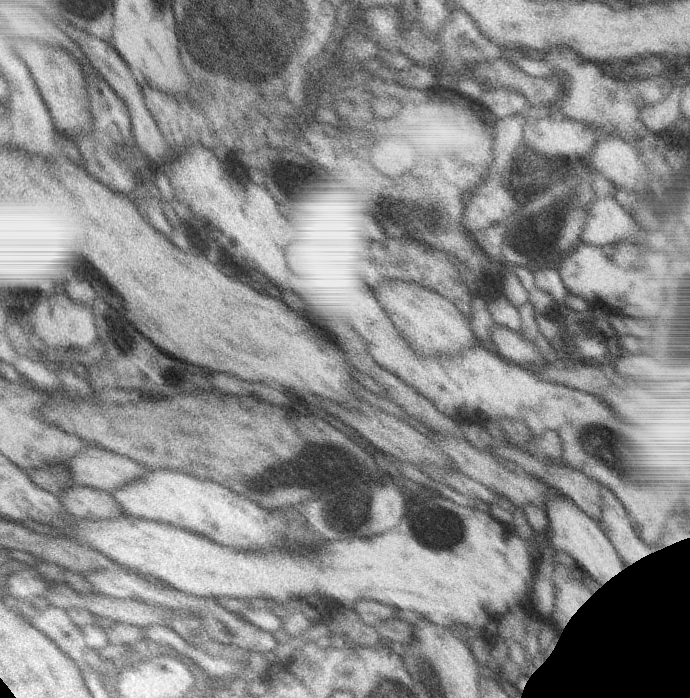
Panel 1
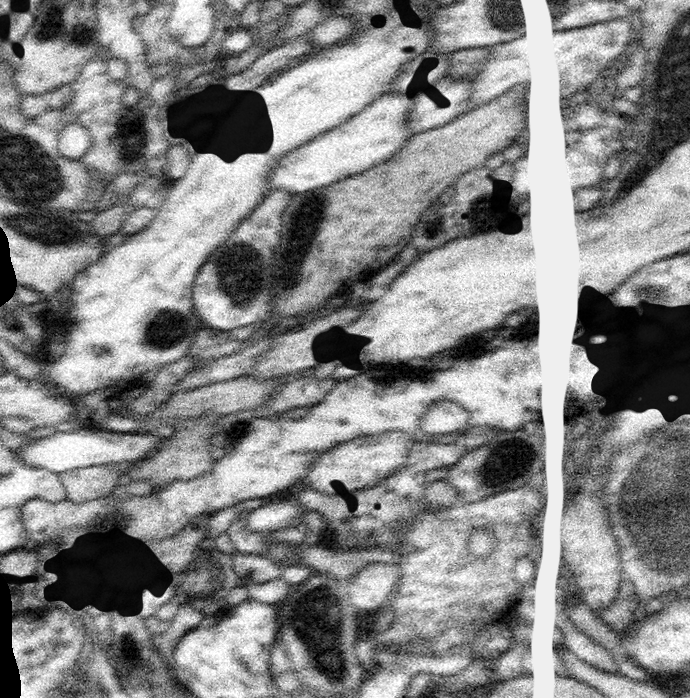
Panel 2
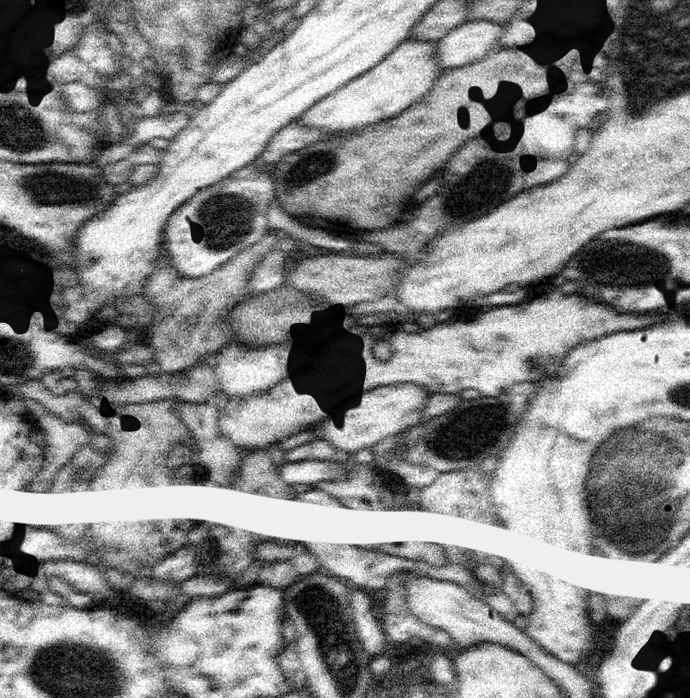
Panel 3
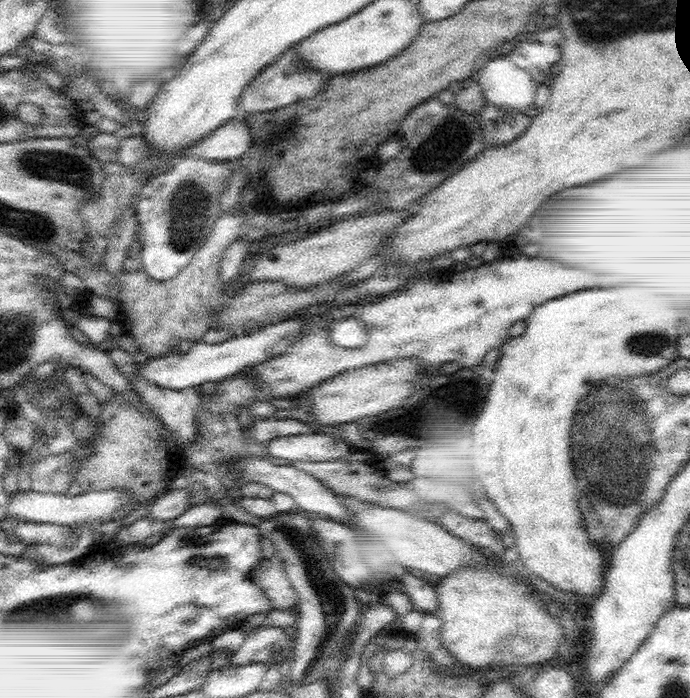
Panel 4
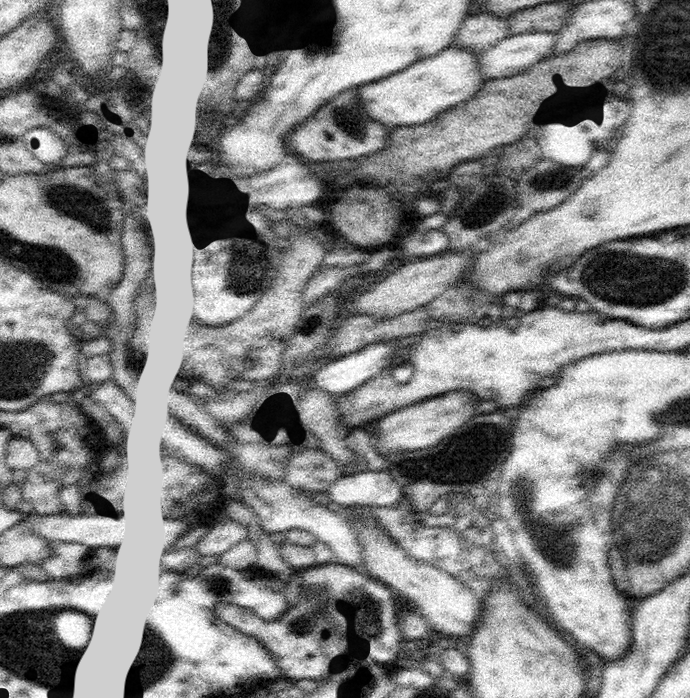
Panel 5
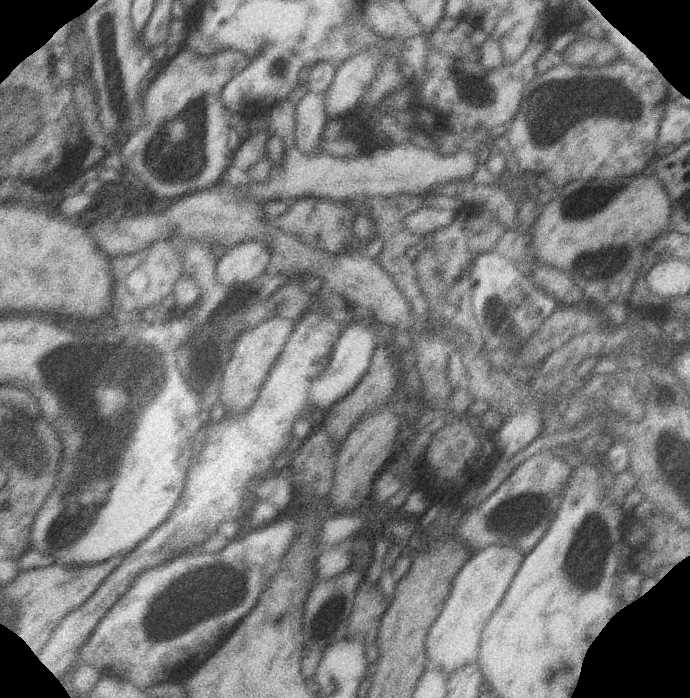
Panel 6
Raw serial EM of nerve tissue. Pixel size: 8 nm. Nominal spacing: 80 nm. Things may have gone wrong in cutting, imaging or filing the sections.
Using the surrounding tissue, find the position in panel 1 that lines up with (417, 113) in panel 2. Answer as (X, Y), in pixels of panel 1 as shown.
(106, 473)

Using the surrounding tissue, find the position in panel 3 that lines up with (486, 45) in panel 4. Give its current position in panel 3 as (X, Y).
(529, 91)

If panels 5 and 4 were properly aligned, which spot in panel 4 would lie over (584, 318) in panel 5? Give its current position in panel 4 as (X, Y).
(542, 265)

